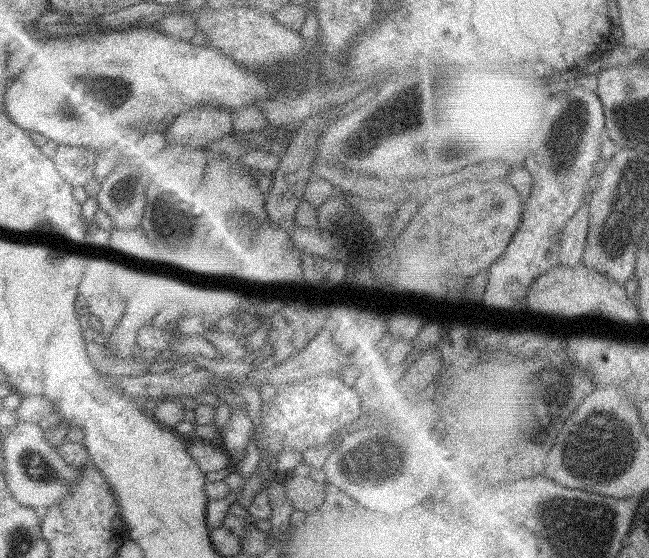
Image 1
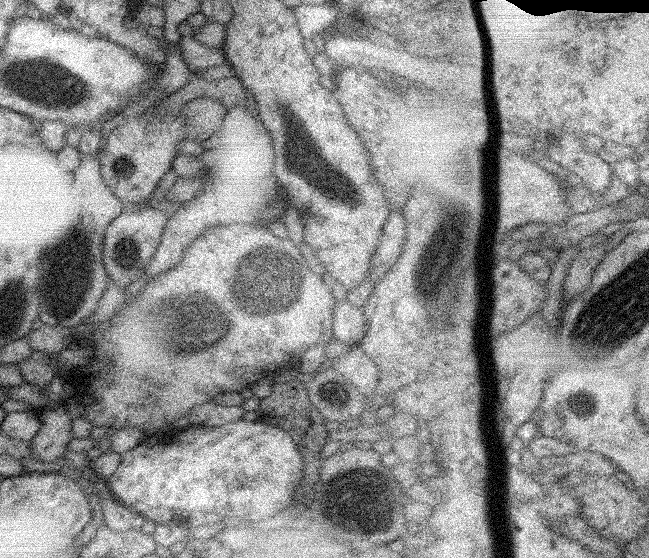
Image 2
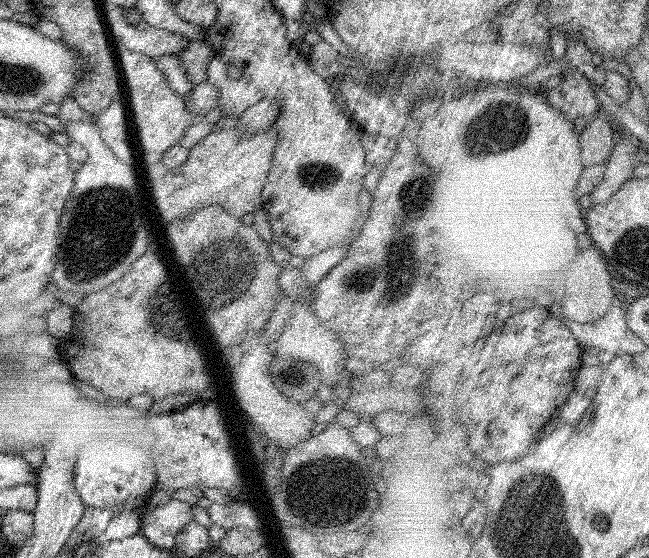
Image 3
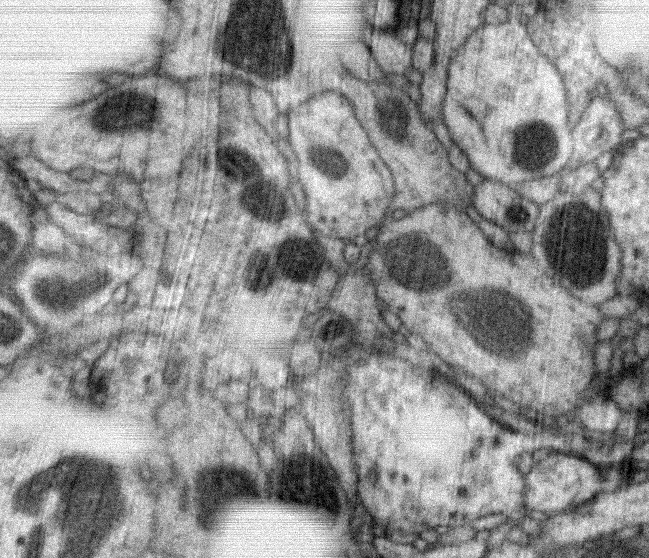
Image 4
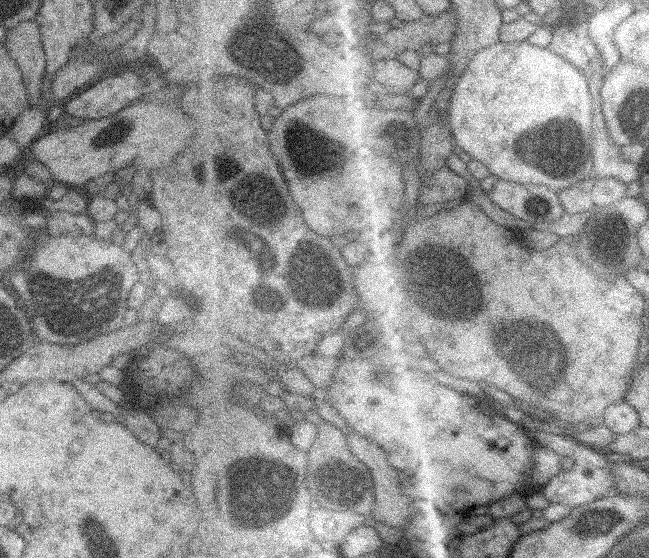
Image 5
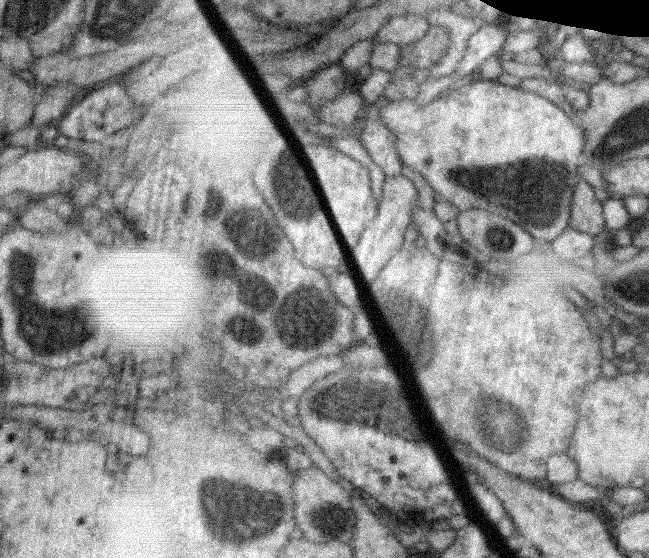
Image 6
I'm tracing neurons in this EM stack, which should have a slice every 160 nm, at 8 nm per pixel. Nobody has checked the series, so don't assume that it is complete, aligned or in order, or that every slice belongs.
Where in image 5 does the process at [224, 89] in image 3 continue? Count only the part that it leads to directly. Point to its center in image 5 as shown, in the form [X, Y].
[390, 77]

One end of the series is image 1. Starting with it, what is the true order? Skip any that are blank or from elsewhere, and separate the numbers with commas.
1, 2, 3, 4, 5, 6

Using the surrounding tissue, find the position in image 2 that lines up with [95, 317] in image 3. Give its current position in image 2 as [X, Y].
[73, 343]

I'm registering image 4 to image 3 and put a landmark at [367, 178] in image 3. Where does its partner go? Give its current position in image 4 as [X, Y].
[293, 162]

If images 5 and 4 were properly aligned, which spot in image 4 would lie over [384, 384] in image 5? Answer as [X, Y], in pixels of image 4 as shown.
[360, 368]

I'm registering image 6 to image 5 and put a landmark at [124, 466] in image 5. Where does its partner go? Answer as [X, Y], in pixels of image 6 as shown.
[87, 490]

